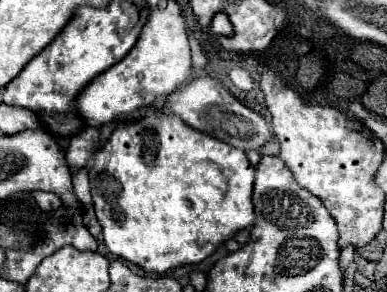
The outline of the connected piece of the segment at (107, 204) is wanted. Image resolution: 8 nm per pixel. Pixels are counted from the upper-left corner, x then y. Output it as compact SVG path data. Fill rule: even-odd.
M156 112L134 124L120 124L106 146L92 156L88 170L94 210L102 224L106 248L110 254L150 274L164 274L176 266L198 264L214 254L216 248L238 230L254 226L254 166L246 158L246 152L192 130L176 116L162 116Z

